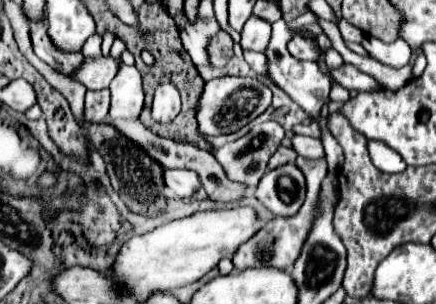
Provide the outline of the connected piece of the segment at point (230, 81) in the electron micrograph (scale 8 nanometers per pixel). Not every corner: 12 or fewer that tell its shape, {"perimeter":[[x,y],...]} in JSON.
{"perimeter":[[259,78],[205,84],[197,120],[205,136],[231,134],[271,104]]}

